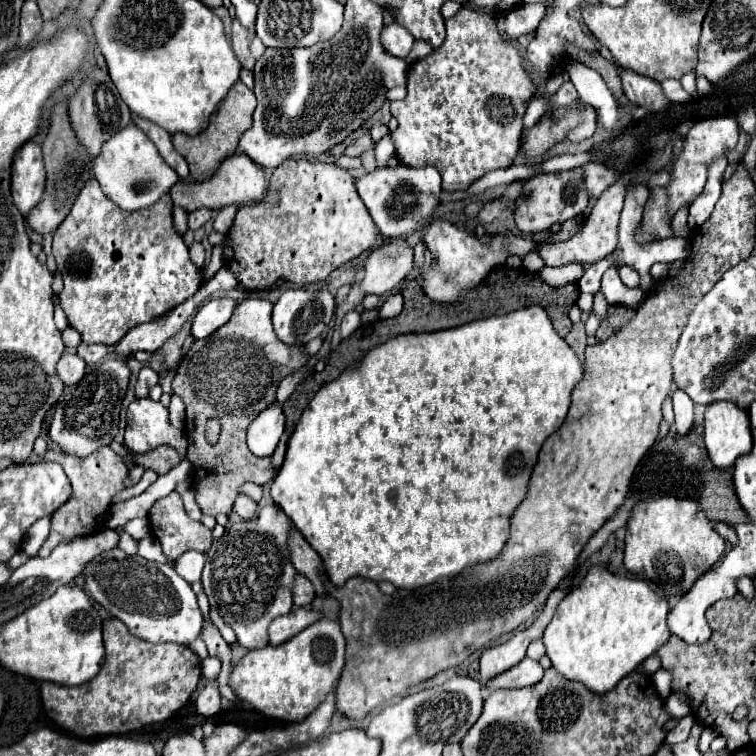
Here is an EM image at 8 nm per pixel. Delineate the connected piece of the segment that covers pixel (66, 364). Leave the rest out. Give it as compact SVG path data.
M63 353L57 363L57 373L65 381L65 385L73 385L81 381L85 375L85 361L79 355Z

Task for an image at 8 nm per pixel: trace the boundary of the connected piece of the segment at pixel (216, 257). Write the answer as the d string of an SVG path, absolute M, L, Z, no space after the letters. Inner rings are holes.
M221 241L219 245L213 247L213 257L205 269L205 279L207 277L213 277L221 267L223 267L223 249L225 249L225 241Z

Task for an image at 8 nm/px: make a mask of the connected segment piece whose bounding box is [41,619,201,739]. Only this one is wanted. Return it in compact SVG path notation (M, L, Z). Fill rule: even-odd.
M119 619L103 623L103 643L105 663L95 679L79 687L41 683L41 701L49 719L79 739L123 735L153 723L163 723L189 701L197 687L201 661L187 645L143 641L131 635ZM157 683L167 683L163 695L155 691Z

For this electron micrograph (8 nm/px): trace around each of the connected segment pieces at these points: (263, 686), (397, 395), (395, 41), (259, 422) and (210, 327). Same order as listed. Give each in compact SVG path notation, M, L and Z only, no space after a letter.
M319 619L279 647L249 651L233 665L229 687L237 699L249 703L267 717L281 721L303 721L335 687L345 665L345 637L337 621Z
M539 305L435 333L399 335L371 349L355 369L345 369L341 377L323 385L309 401L287 443L285 461L271 483L271 497L293 519L293 525L297 525L305 541L319 553L333 585L343 585L349 577L369 577L373 581L391 581L401 589L415 589L431 585L441 577L457 577L467 567L493 561L503 549L509 535L509 517L527 493L529 475L537 463L539 449L565 421L571 405L571 391L581 379L581 361L555 333L545 309Z
M391 23L391 25L385 25L385 27L383 27L381 43L383 43L383 47L385 47L389 53L393 53L395 57L405 59L405 57L411 53L413 45L415 45L415 37L413 37L403 25Z
M275 403L263 413L259 413L259 417L249 425L247 431L249 451L255 457L271 457L283 435L283 427L285 427L285 415L281 407Z
M213 299L213 301L207 301L197 311L197 315L193 319L191 335L195 339L209 337L213 331L217 331L221 325L225 325L231 319L235 307L237 307L237 301L233 301L233 299Z

